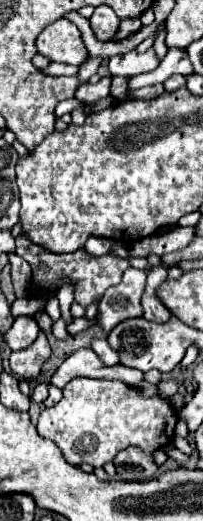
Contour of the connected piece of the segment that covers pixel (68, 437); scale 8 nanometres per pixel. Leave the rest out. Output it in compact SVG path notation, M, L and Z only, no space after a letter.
M74 378L62 392L62 400L40 414L38 434L60 446L64 458L74 466L84 462L108 464L128 446L136 446L142 452L152 454L174 440L178 418L172 404L160 396L148 398L126 382L94 378Z

